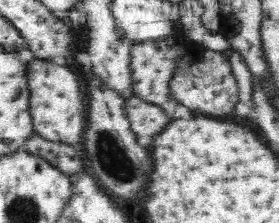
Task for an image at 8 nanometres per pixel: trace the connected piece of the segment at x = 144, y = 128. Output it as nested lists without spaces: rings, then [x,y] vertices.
[[[128,98],[125,102],[126,110],[128,110],[128,118],[134,126],[134,133],[138,134],[140,140],[142,136],[158,136],[170,122],[172,118],[166,114],[166,110],[162,110],[160,106],[148,104],[140,98]]]

